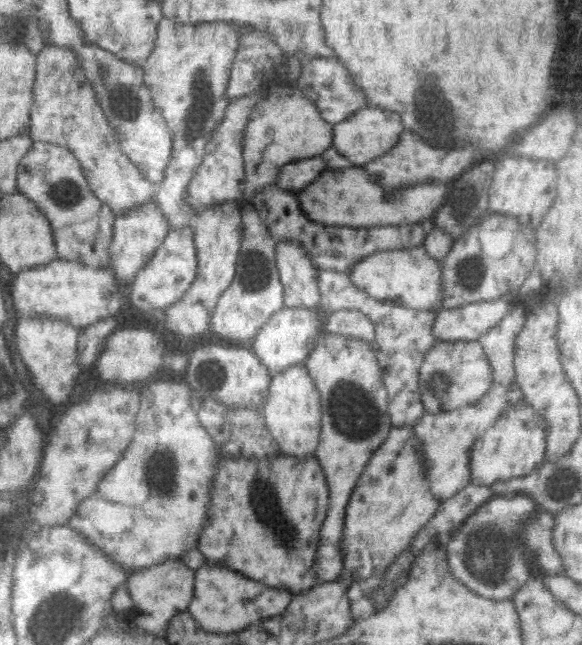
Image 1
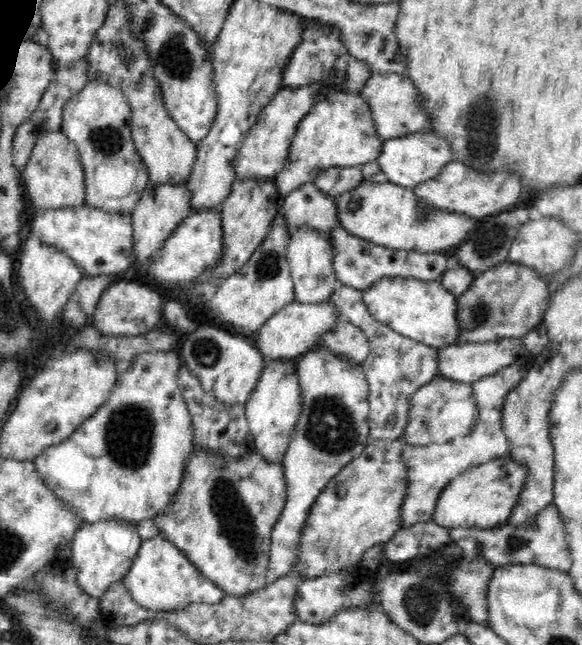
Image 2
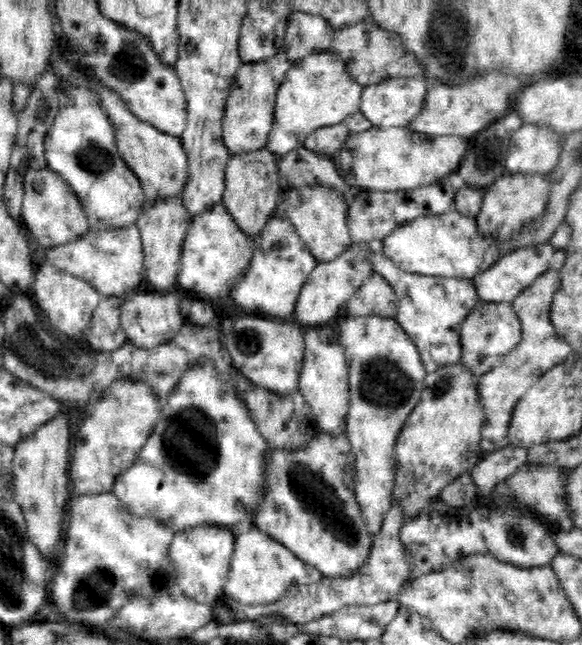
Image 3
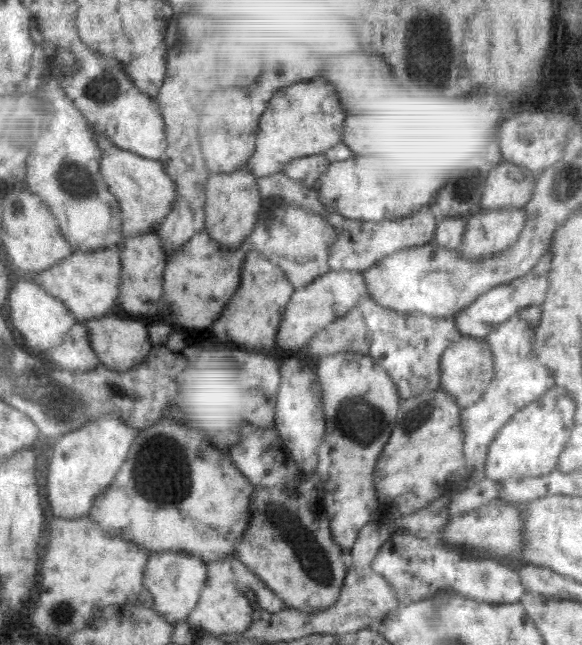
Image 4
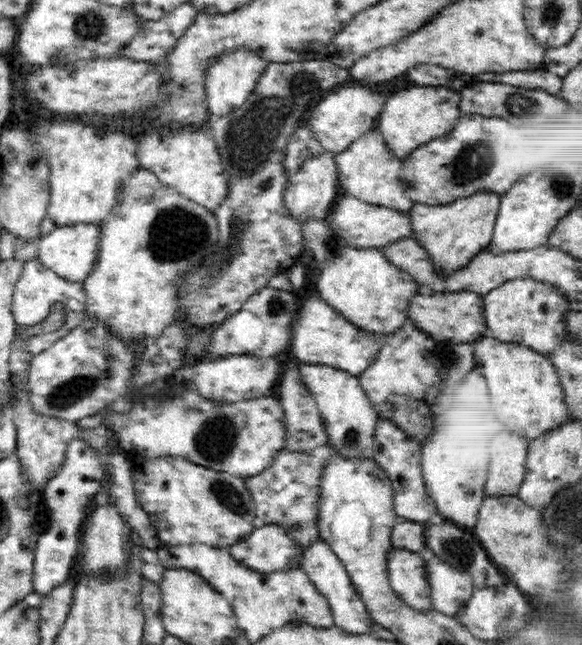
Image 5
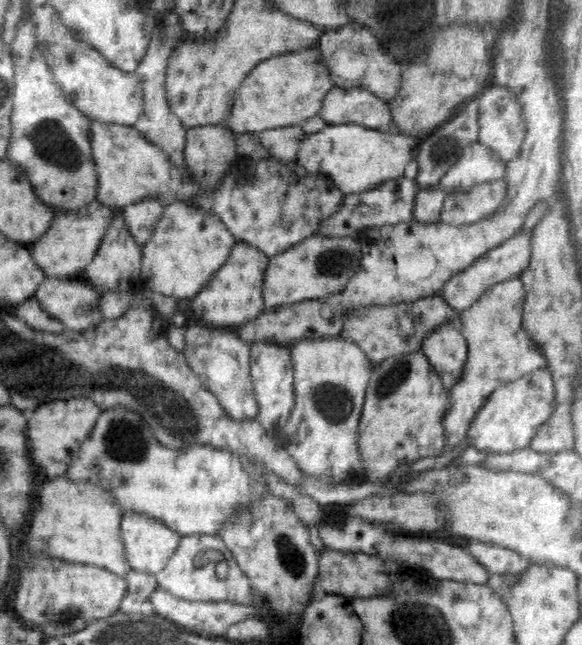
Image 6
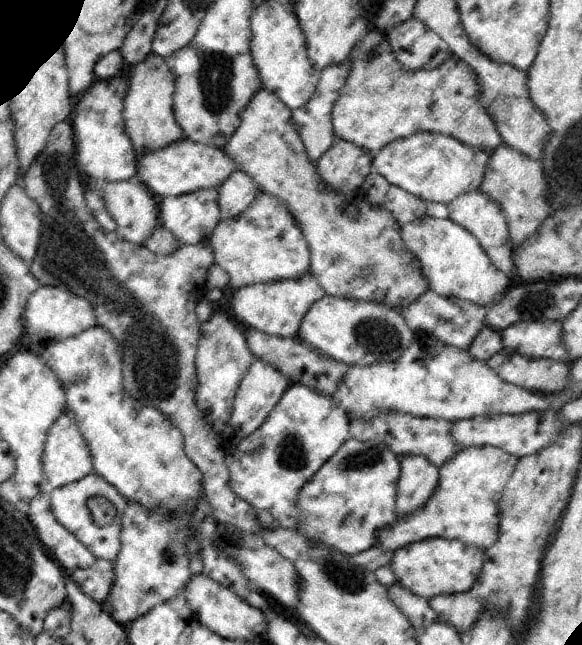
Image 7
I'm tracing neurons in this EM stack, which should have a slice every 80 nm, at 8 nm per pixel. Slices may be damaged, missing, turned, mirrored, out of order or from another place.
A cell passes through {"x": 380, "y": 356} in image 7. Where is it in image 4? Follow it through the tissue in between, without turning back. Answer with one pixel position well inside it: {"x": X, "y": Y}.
{"x": 329, "y": 298}

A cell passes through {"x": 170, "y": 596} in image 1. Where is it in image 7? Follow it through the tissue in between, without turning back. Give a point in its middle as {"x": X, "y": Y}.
{"x": 66, "y": 458}

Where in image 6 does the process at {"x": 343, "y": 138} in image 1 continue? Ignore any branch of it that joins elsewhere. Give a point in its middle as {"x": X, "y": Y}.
{"x": 343, "y": 106}

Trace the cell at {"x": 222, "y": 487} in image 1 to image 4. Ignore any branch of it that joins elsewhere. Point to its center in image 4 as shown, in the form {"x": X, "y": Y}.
{"x": 290, "y": 546}

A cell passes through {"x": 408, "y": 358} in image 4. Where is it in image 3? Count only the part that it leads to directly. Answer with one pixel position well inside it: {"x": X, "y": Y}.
{"x": 431, "y": 309}

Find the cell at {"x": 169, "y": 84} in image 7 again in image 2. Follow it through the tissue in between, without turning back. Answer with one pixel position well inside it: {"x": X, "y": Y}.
{"x": 54, "y": 177}

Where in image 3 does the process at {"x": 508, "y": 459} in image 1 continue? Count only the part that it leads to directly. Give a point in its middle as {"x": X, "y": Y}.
{"x": 555, "y": 408}

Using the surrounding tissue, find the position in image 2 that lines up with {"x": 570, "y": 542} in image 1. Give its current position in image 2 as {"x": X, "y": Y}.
{"x": 509, "y": 603}

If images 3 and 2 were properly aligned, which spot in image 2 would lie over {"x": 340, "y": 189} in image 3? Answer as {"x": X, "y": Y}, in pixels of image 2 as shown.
{"x": 341, "y": 230}

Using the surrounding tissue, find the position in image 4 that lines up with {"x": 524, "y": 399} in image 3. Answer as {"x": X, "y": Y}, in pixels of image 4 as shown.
{"x": 496, "y": 435}

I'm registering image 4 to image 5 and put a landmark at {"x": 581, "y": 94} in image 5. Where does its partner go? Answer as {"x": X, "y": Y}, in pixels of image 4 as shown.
{"x": 7, "y": 71}

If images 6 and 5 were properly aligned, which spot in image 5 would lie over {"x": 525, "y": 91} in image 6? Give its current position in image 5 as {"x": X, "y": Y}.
{"x": 525, "y": 637}

